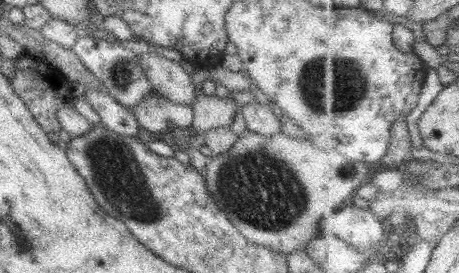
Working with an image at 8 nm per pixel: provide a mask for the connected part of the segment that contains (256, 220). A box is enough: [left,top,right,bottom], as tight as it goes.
[203,131,374,256]

